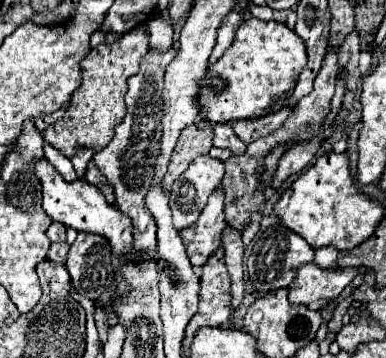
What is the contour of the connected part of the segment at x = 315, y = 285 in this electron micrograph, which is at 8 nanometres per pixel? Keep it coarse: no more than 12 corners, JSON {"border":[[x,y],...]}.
{"border":[[307,263],[289,285],[289,301],[335,299],[357,269]]}

